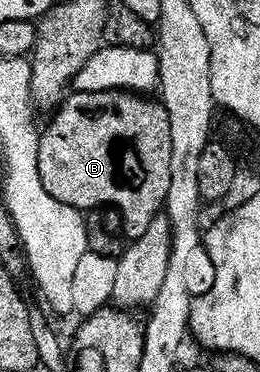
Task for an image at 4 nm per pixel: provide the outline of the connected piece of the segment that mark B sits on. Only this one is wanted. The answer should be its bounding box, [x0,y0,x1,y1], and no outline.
[39,89,173,242]

